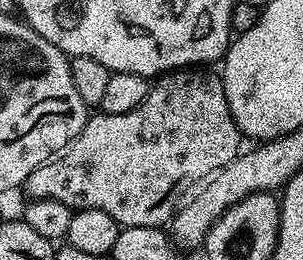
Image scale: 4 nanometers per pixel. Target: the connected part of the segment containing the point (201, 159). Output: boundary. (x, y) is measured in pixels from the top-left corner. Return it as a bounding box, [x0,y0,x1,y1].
[23,67,243,227]

